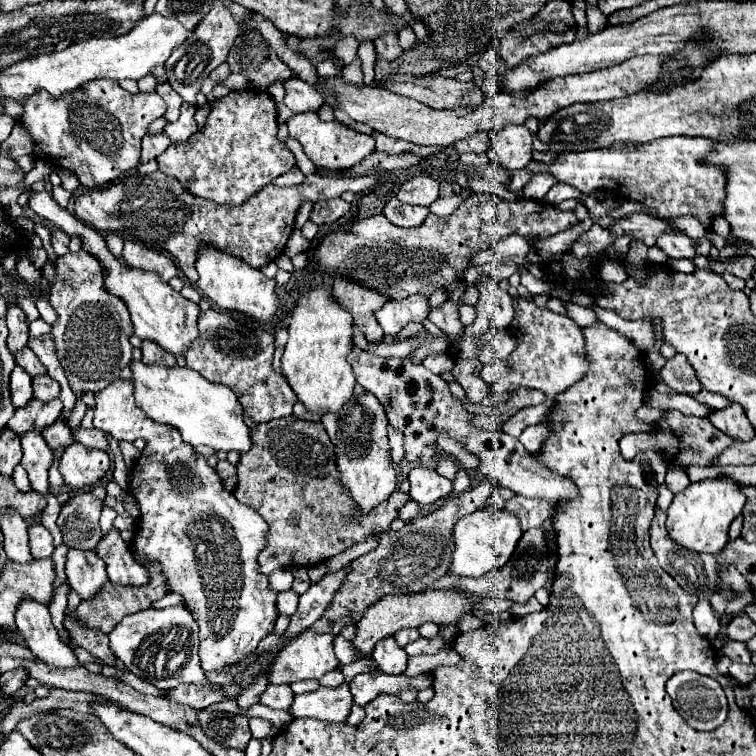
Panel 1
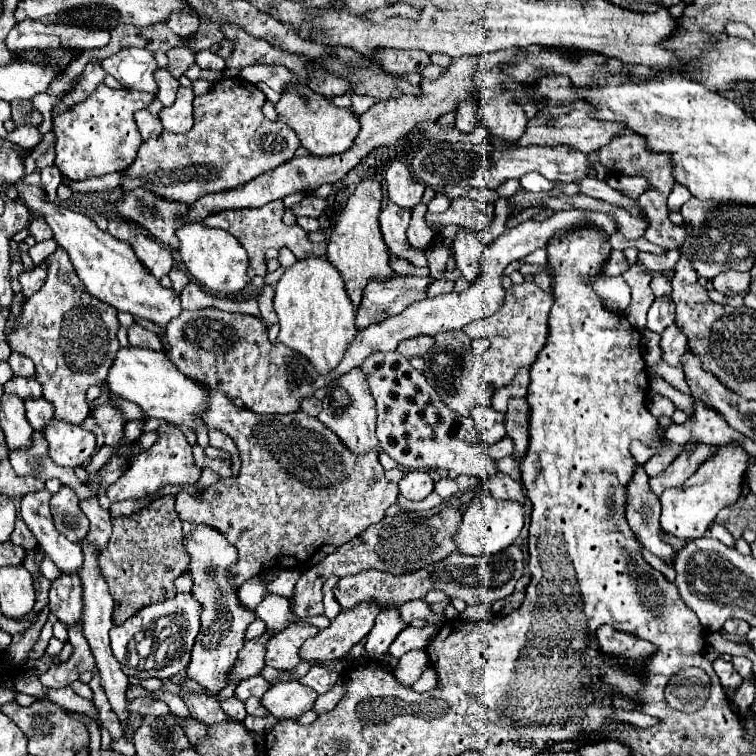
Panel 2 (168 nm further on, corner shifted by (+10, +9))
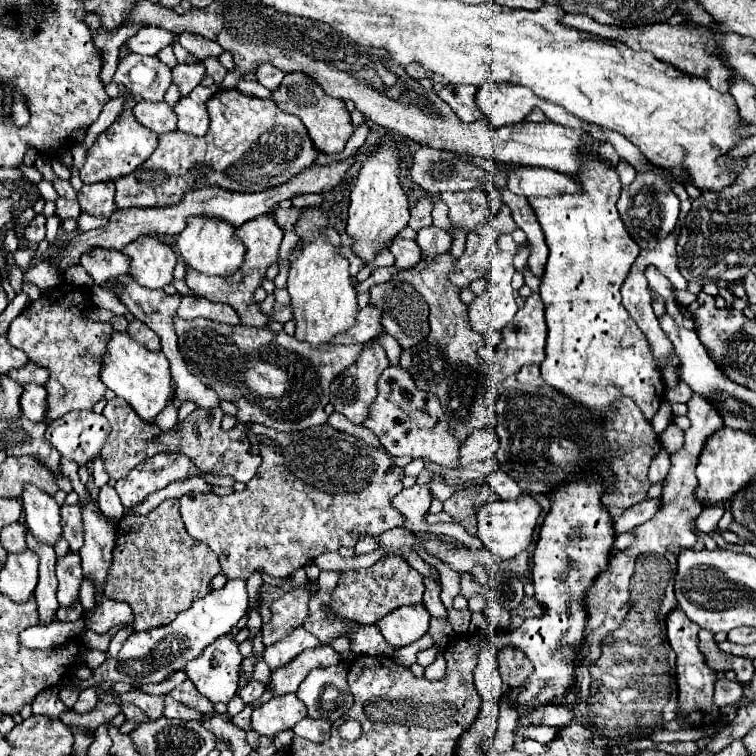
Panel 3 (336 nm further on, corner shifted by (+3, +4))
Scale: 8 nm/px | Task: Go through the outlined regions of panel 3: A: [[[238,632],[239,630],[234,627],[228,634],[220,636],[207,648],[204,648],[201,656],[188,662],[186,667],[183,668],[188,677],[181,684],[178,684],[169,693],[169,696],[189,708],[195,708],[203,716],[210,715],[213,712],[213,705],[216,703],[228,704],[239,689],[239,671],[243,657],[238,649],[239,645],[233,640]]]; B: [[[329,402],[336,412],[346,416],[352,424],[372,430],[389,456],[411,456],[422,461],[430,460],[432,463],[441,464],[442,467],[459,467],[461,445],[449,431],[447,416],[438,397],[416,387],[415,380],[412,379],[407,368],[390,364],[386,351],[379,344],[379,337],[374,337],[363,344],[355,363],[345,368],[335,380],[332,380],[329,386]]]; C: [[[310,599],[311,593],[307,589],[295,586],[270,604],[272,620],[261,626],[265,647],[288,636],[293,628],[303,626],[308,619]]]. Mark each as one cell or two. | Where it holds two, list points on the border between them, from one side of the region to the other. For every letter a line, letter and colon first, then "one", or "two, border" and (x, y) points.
A: two, border (187, 678), (199, 692), (213, 704)
B: two, border (390, 365), (380, 374), (376, 381), (376, 395), (367, 408), (366, 418), (362, 424)
C: one

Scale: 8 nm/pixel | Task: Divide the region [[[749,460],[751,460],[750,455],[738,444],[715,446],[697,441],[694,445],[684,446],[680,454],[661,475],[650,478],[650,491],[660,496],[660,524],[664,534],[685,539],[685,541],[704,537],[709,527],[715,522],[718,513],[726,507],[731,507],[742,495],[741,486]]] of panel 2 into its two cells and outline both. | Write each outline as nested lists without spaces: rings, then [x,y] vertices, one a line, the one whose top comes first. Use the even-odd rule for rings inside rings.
[[[698,441],[694,445],[684,446],[680,454],[661,475],[650,478],[650,491],[660,496],[663,491],[682,486],[702,463],[713,458],[717,448],[718,446],[713,444]]]
[[[738,444],[718,446],[713,458],[702,463],[682,486],[663,491],[660,495],[660,524],[664,534],[685,541],[704,537],[718,513],[731,507],[742,495],[741,486],[749,460],[750,455]]]

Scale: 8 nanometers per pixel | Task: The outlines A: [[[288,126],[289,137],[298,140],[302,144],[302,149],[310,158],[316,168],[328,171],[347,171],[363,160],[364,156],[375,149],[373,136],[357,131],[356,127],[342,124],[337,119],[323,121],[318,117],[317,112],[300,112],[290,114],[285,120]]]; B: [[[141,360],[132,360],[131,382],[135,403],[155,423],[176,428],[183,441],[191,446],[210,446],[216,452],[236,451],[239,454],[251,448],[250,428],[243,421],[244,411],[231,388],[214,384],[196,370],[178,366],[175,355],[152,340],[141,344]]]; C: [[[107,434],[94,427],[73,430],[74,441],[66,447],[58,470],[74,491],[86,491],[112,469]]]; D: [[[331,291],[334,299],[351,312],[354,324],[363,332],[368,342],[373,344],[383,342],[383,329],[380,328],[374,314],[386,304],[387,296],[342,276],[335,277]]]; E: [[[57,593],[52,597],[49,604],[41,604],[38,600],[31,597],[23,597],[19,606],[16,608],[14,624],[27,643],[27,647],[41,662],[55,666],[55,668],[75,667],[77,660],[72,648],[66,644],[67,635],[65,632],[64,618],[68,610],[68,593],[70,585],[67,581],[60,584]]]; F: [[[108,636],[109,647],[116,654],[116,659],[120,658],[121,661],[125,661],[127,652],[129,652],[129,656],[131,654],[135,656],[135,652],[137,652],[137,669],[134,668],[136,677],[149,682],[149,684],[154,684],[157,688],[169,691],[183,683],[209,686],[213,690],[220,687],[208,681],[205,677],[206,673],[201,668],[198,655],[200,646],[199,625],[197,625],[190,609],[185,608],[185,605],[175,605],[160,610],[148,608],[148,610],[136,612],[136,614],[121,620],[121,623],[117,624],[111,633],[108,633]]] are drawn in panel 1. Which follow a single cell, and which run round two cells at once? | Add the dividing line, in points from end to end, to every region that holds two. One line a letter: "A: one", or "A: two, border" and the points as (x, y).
A: one
B: two, border (141, 359), (145, 363), (175, 365)
C: two, border (74, 441), (79, 441), (89, 447), (108, 451)
D: one
E: two, border (48, 604), (47, 607), (52, 624), (57, 631), (58, 637), (65, 643)
F: one

